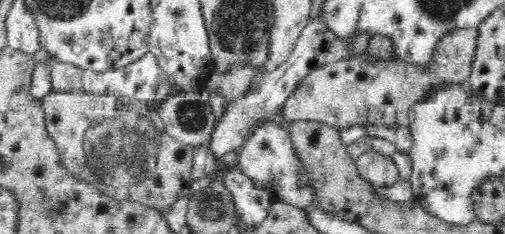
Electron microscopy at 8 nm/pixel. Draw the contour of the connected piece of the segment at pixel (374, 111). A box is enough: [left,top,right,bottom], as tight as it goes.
[278,28,477,146]

